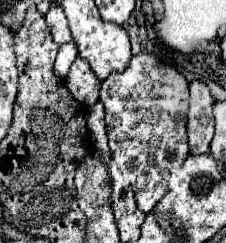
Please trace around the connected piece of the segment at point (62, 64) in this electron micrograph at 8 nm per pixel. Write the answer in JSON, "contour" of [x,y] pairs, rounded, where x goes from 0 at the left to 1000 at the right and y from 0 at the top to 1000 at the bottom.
{"contour":[[[327,173],[288,177],[261,193],[261,226],[252,226],[252,251],[243,251],[243,300],[261,317],[296,317],[305,300],[305,276],[314,259],[332,251],[345,230],[345,210]]]}

